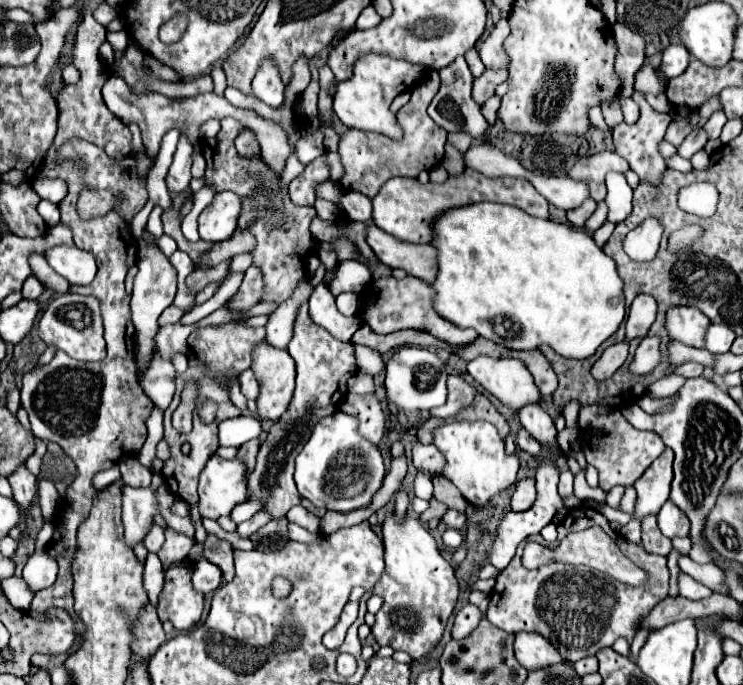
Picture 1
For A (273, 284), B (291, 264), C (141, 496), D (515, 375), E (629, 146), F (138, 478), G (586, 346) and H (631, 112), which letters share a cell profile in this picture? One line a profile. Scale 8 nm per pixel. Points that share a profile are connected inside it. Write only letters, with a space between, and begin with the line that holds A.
A B
C
D
E
F
G
H

